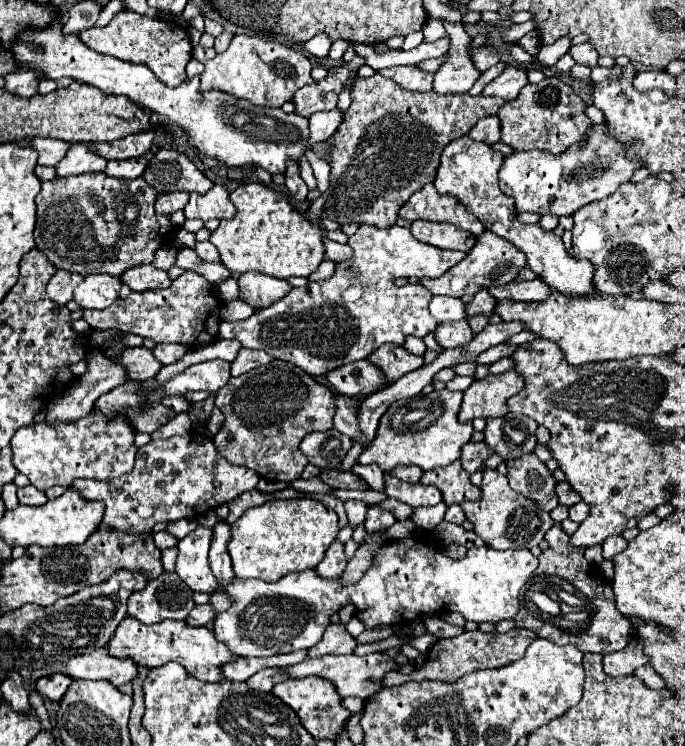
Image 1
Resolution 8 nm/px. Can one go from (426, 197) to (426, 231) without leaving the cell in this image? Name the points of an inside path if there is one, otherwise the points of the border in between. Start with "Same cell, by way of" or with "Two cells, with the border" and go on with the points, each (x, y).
Two cells, with the border (412, 223), (415, 220), (422, 220), (454, 224), (461, 230), (474, 234), (474, 237)

